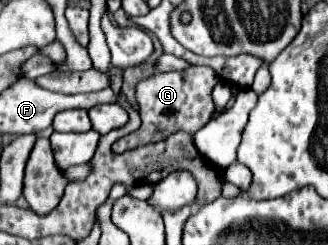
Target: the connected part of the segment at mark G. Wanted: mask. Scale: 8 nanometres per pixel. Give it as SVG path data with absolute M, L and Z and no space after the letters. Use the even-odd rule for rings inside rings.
M191 66L183 72L159 72L141 84L137 84L137 100L139 100L139 114L141 114L141 128L137 132L131 132L117 140L113 144L115 154L123 154L127 150L139 148L143 144L155 144L159 140L165 140L167 136L183 130L189 134L195 134L199 128L203 128L213 114L217 112L215 102L211 98L213 86L219 82L215 76L215 70L209 66Z

